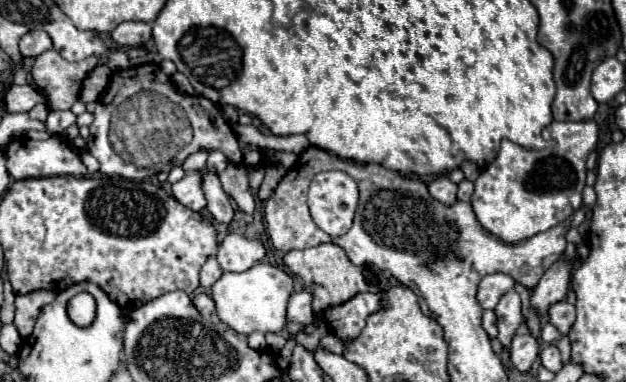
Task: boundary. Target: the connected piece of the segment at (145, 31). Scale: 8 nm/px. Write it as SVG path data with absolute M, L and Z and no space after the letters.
M121 22L111 32L111 38L119 46L139 46L151 38L151 28L145 22Z

